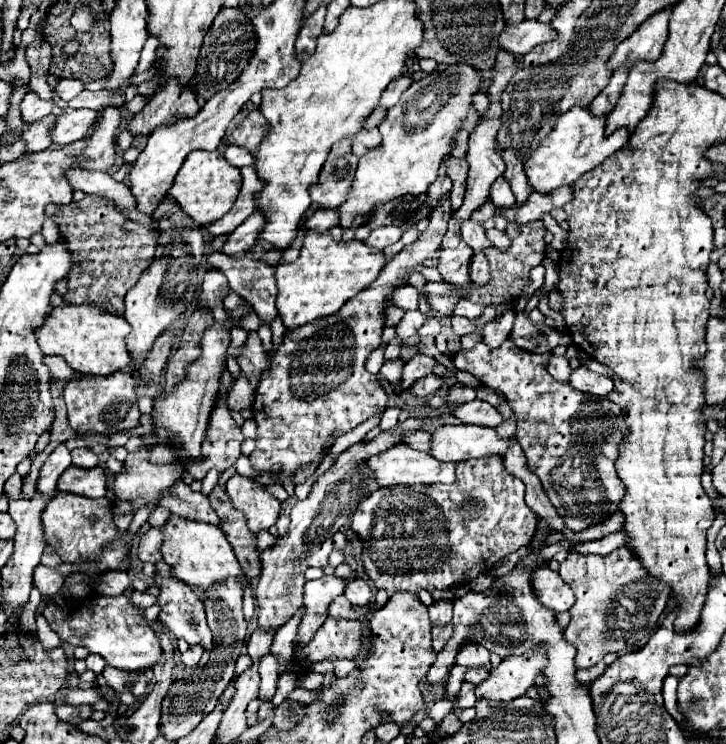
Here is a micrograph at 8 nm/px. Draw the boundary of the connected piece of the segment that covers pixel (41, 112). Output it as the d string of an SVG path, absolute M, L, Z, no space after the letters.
M27 91L23 101L21 101L21 117L23 117L23 123L35 123L37 119L49 115L53 111L55 103L53 101L47 101L47 99L41 99L35 91Z

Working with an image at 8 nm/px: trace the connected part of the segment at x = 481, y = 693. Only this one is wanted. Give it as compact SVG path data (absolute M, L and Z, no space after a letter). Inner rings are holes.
M531 647L517 657L507 657L501 661L497 669L491 671L487 681L477 685L479 699L491 701L511 701L527 693L527 689L535 683L537 675L543 675L547 665L545 647Z

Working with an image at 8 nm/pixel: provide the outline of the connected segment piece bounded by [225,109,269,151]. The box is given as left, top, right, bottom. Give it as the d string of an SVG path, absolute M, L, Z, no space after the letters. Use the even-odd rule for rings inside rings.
M253 109L253 111L247 113L243 123L239 127L235 127L225 137L225 143L243 147L247 151L253 151L253 149L257 149L261 145L261 141L267 137L267 133L269 133L267 119L261 115L259 109Z

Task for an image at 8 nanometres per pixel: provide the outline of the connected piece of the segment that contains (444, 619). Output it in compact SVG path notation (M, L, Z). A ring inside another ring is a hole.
M439 599L439 601L433 601L433 605L429 605L429 617L439 625L445 625L451 621L451 611L453 611L451 599Z

